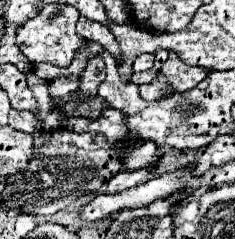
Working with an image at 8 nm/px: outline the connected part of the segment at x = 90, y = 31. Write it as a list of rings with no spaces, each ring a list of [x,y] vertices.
[[[81,16],[79,22],[77,22],[77,32],[79,32],[79,36],[83,36],[85,40],[95,40],[95,42],[99,42],[105,50],[109,50],[111,54],[115,54],[115,56],[119,58],[119,54],[121,54],[119,44],[117,44],[115,36],[113,36],[103,24],[93,22],[93,20]]]

